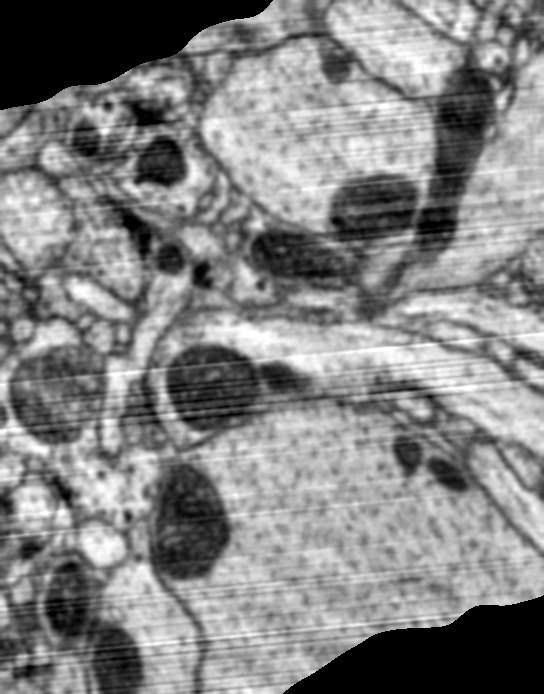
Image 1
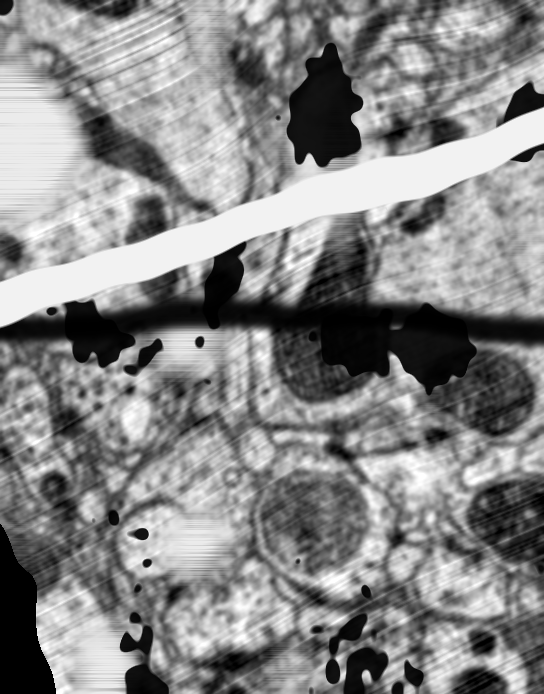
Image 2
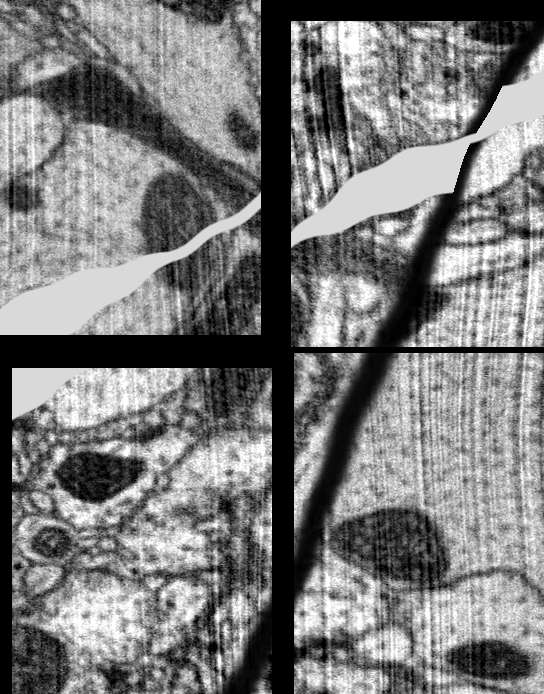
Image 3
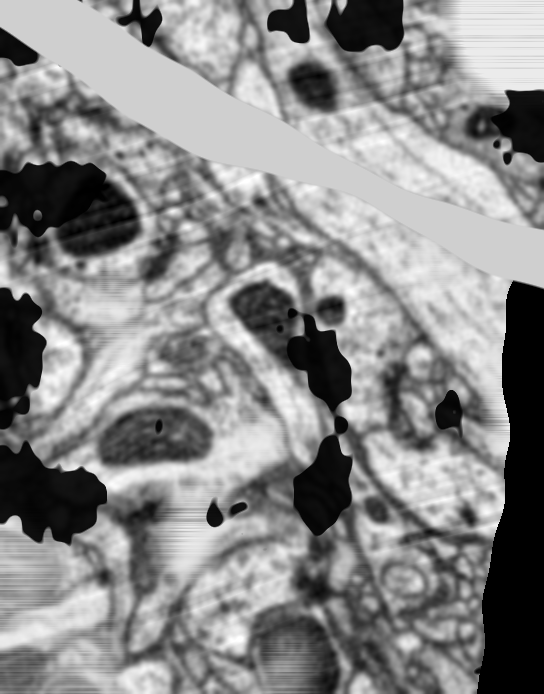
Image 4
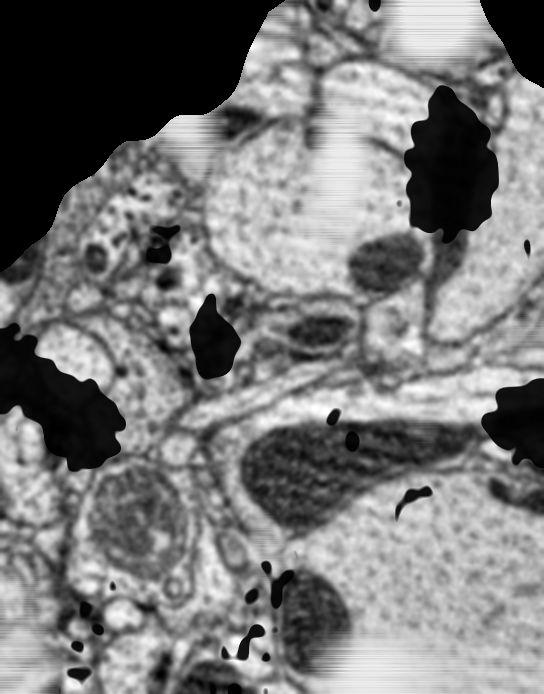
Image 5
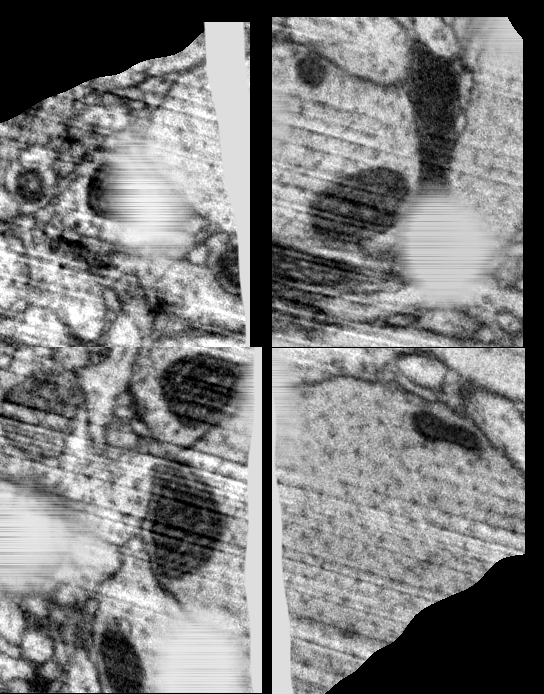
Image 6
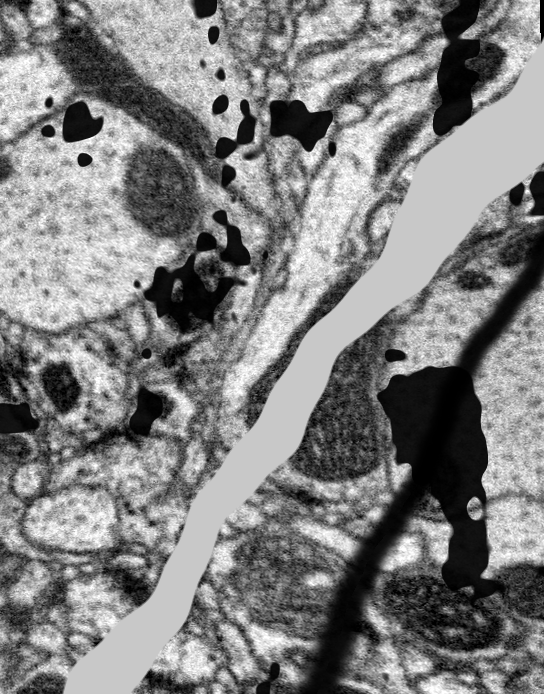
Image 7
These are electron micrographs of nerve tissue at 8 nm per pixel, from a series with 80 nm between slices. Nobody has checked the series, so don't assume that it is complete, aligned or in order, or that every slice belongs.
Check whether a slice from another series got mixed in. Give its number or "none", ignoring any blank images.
4

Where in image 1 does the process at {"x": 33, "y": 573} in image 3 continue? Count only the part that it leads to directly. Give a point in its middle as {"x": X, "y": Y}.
{"x": 55, "y": 159}

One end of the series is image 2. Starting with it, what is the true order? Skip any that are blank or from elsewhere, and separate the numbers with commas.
2, 5, 7, 1, 6, 3

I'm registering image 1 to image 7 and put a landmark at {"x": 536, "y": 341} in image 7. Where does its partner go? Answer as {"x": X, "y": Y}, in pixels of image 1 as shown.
{"x": 359, "y": 600}

